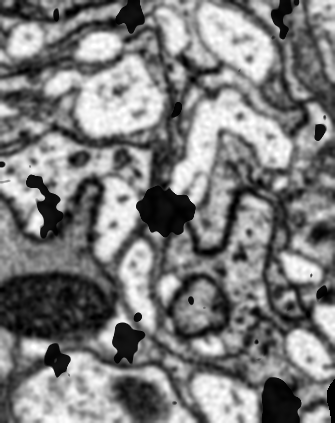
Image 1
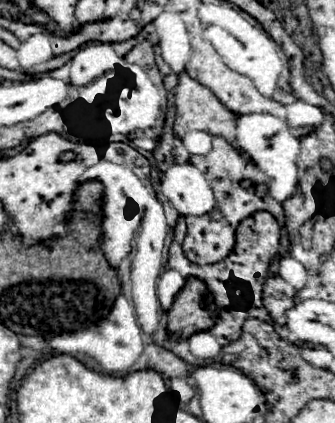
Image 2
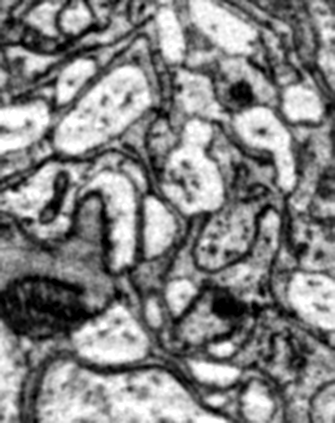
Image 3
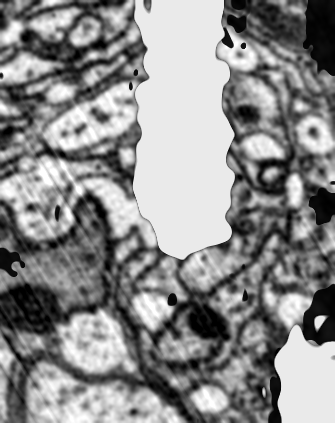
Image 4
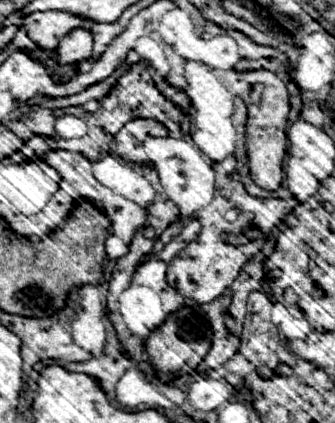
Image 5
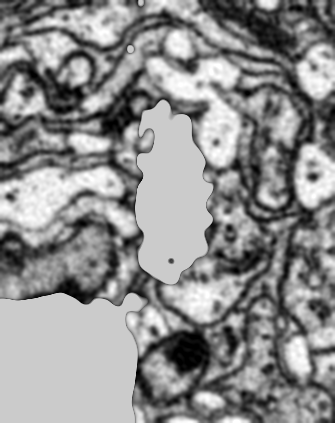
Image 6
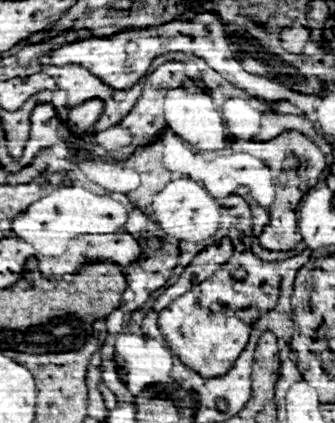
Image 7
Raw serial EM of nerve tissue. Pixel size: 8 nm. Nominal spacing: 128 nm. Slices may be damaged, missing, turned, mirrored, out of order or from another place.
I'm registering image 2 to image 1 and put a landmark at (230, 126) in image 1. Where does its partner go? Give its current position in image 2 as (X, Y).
(228, 126)

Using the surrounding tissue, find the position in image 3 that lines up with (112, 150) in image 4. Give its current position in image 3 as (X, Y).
(110, 149)

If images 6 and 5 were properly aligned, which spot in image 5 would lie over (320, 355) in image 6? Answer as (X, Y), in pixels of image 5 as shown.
(318, 341)

